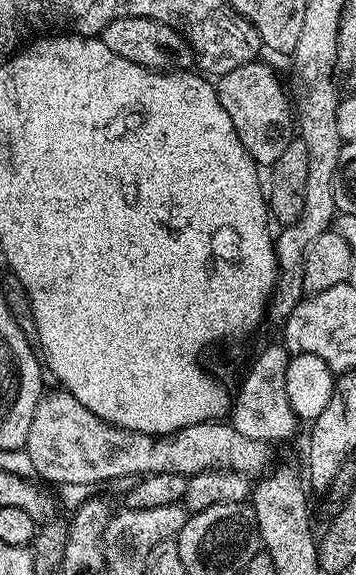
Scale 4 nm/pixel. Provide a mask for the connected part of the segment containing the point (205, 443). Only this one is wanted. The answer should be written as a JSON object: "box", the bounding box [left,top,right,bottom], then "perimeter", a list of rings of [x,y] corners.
{"box":[26,389,269,483],"perimeter":[[[63,389],[55,390],[49,390],[34,409],[34,421],[30,421],[26,444],[28,459],[41,475],[41,480],[49,479],[52,483],[104,483],[107,479],[124,479],[127,475],[143,477],[178,473],[187,477],[219,469],[256,477],[269,466],[269,444],[243,436],[232,427],[231,422],[195,423],[170,435],[147,435],[116,427],[90,413],[78,397]]]}

